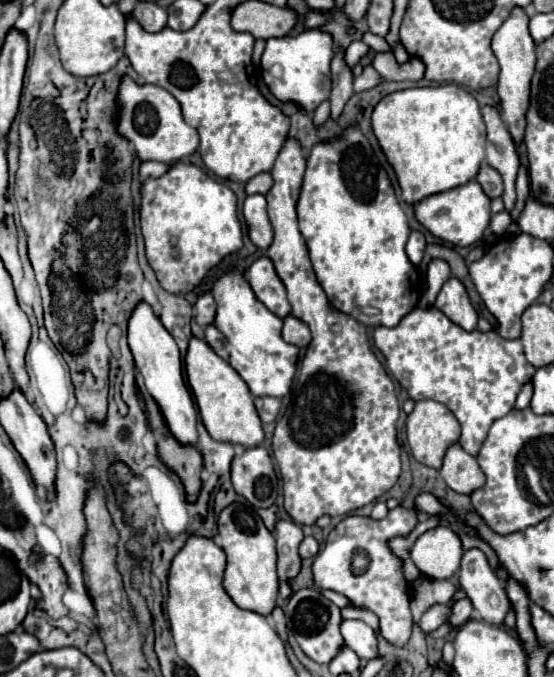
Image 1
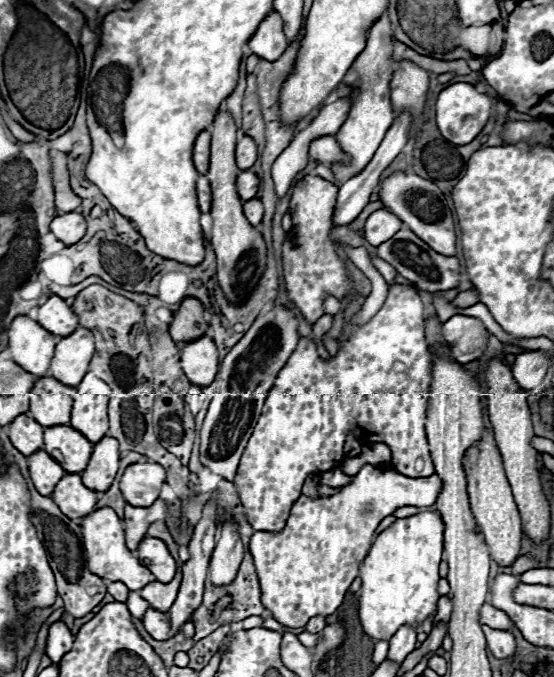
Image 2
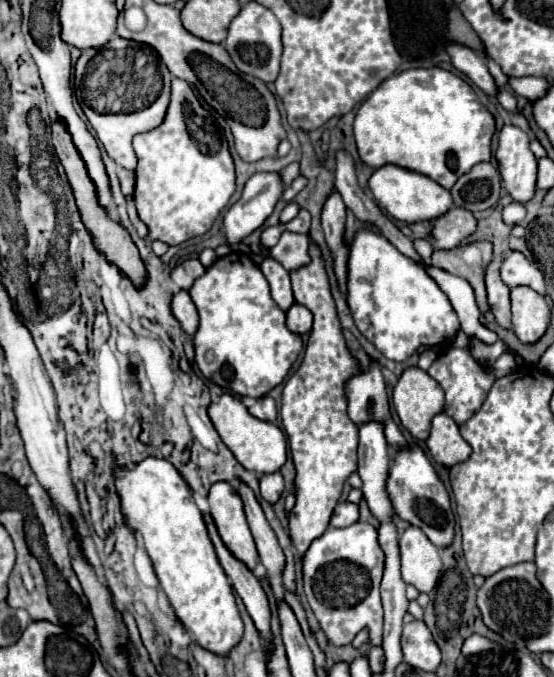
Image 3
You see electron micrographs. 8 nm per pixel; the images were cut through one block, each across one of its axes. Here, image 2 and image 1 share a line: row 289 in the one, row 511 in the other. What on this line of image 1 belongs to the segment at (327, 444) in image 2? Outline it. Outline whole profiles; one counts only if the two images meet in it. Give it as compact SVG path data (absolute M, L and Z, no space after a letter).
M396 506L382 520L350 516L342 520L328 536L326 546L314 558L314 582L320 590L334 590L350 598L356 608L368 608L380 618L380 634L396 646L404 646L410 638L412 614L408 598L410 588L402 576L400 560L390 552L386 540L408 534L418 524L416 510Z

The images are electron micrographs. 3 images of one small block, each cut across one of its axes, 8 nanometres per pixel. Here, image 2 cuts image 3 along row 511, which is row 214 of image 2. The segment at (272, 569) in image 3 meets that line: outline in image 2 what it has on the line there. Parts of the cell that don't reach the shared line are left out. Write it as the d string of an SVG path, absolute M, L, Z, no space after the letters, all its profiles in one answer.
M252 198L252 200L246 200L246 202L242 204L242 206L244 206L244 214L246 214L248 222L250 222L252 226L260 224L260 220L262 220L262 214L264 214L264 210L262 210L262 204L260 204L260 200Z

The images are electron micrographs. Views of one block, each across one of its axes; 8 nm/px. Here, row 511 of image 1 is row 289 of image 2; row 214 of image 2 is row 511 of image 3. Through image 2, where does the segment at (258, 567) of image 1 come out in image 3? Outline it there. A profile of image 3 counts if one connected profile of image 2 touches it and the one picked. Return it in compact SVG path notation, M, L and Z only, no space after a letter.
M216 482L208 494L210 510L218 534L224 546L250 570L254 570L258 556L256 544L252 544L252 534L244 516L242 500L230 482Z

